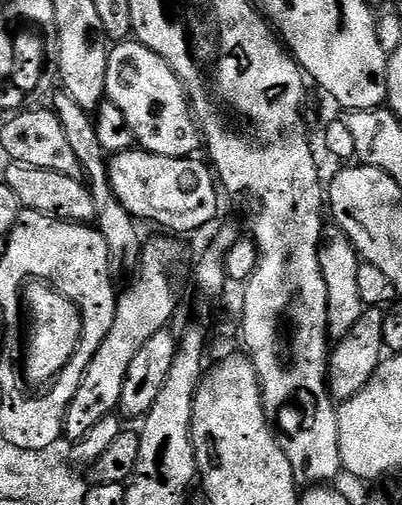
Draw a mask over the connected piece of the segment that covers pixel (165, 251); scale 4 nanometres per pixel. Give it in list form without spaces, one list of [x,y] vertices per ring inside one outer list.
[[[158,234],[155,240],[145,241],[140,252],[140,263],[137,265],[138,277],[131,282],[118,298],[116,318],[112,318],[112,330],[108,330],[108,338],[100,342],[100,350],[96,350],[96,358],[88,362],[88,370],[84,378],[80,378],[80,390],[76,390],[76,398],[70,403],[66,415],[67,440],[75,441],[84,438],[92,426],[96,426],[104,418],[115,415],[119,411],[120,394],[124,394],[124,382],[130,373],[132,362],[136,362],[136,354],[148,338],[167,331],[171,327],[170,319],[178,308],[178,292],[174,289],[174,280],[170,275],[174,267],[182,260],[181,239],[170,234]]]

